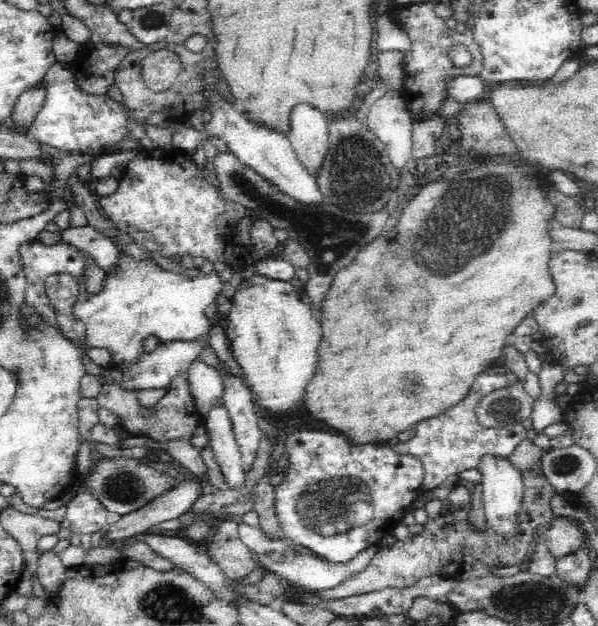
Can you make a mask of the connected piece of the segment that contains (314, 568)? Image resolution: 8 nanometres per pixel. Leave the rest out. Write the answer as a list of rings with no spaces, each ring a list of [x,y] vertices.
[[[240,522],[240,539],[252,549],[253,554],[257,557],[258,566],[263,570],[272,570],[278,573],[278,576],[284,577],[303,589],[311,591],[338,586],[338,584],[344,582],[344,580],[350,578],[353,574],[360,572],[360,569],[363,569],[368,564],[369,558],[372,558],[379,551],[377,545],[373,545],[358,552],[352,560],[337,563],[326,560],[324,557],[316,556],[316,554],[302,554],[296,550],[290,541],[286,539],[270,540],[263,534],[256,526]]]

